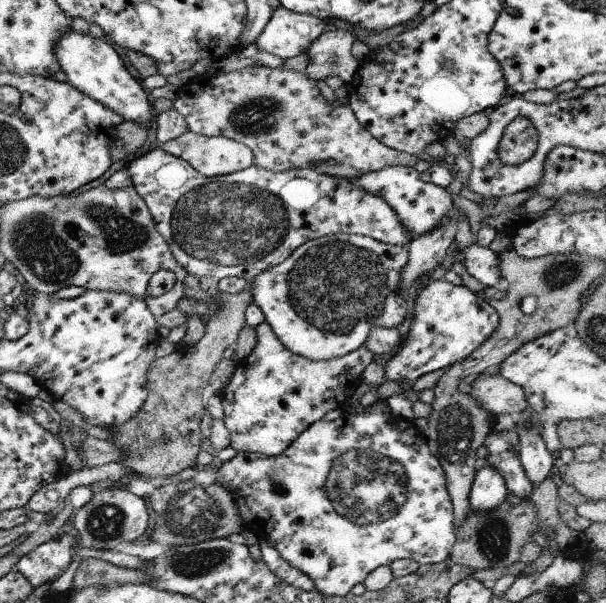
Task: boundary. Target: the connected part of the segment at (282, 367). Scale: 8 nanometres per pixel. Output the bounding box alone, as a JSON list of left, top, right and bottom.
[218,321,373,457]

